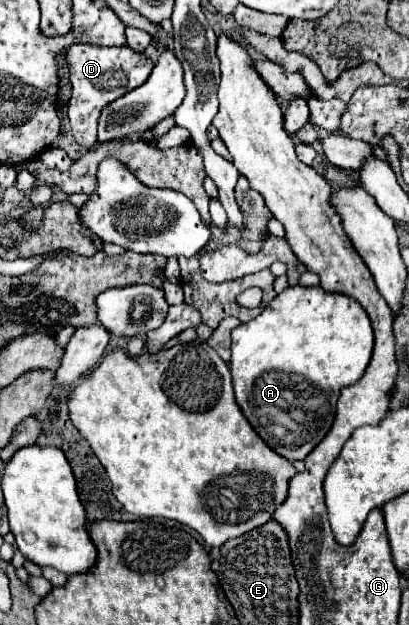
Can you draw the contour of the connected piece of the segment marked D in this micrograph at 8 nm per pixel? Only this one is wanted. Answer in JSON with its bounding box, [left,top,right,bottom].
[62,44,154,148]

